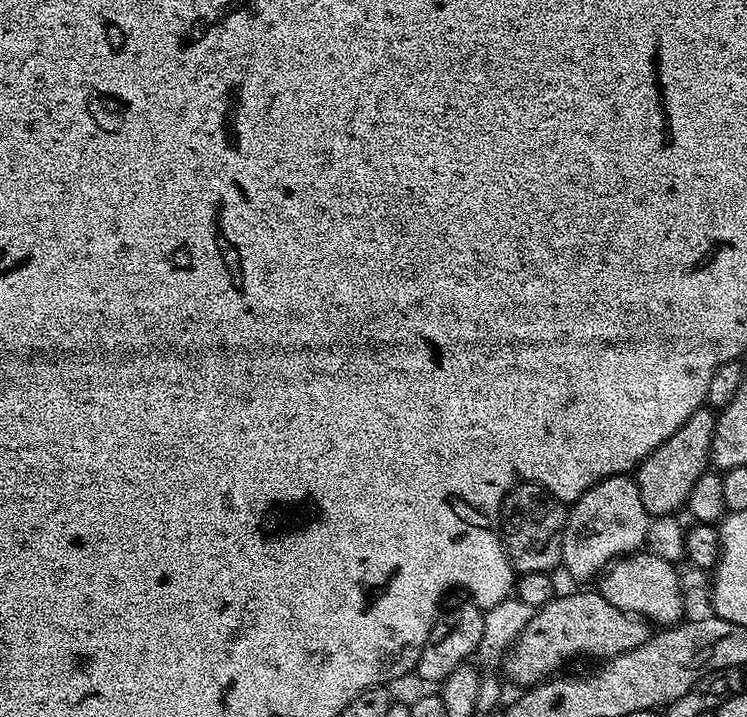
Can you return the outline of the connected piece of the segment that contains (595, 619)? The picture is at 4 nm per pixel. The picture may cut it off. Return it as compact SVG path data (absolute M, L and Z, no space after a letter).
M598 590L592 592L568 592L557 595L546 606L535 609L530 622L522 630L522 634L514 641L508 649L503 661L502 672L509 676L520 686L535 686L559 673L567 660L576 660L579 656L604 656L600 658L611 658L620 656L623 652L634 650L642 646L650 635L650 625L647 620L641 620L639 616L629 616L627 612L618 610L618 606L610 606L606 598Z

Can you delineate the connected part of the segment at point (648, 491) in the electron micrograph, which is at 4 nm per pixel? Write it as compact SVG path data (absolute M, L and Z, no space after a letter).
M707 406L698 409L635 469L638 494L642 496L642 506L646 506L649 517L671 516L687 505L690 490L694 490L694 482L709 467L717 419L717 413L713 409Z

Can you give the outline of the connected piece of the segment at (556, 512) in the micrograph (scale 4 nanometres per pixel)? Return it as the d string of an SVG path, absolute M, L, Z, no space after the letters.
M521 482L516 487L511 488L507 496L504 498L502 505L502 539L504 542L504 552L508 556L509 562L512 564L513 573L523 574L525 572L547 572L555 573L555 568L559 569L562 564L562 546L564 545L564 527L568 521L568 508L561 504L559 500L555 500L552 495L544 489L540 484L530 484Z

